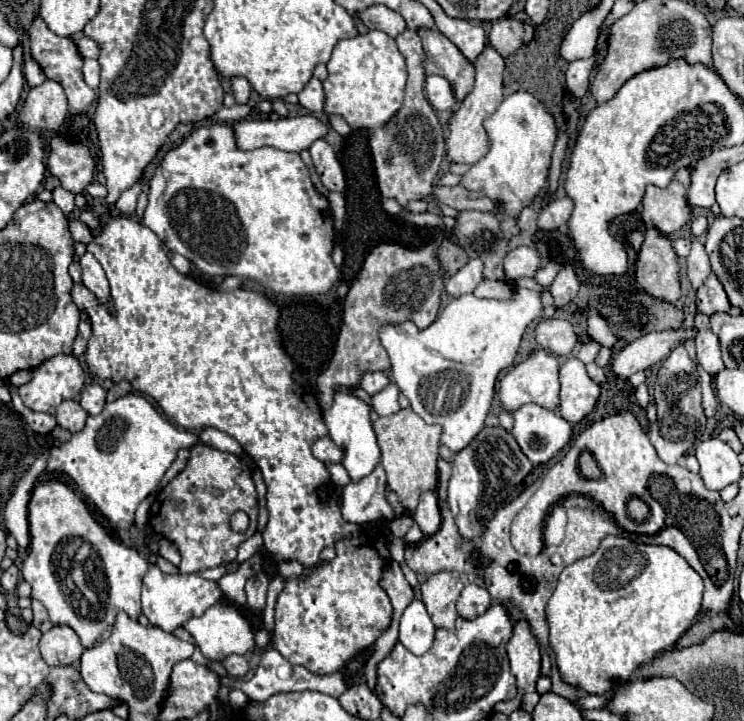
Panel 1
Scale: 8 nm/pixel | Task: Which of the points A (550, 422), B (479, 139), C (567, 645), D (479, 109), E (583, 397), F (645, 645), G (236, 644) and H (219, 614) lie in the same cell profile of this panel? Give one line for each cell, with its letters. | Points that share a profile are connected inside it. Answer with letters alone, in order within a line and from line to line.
A
B D
C F
E
G H

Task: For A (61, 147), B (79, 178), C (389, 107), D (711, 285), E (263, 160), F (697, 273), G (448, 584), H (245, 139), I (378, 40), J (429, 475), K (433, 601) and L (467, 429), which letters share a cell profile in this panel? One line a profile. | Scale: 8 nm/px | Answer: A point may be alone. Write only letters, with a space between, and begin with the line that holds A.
A B
C I
D
E
F
G K
H
J
L

